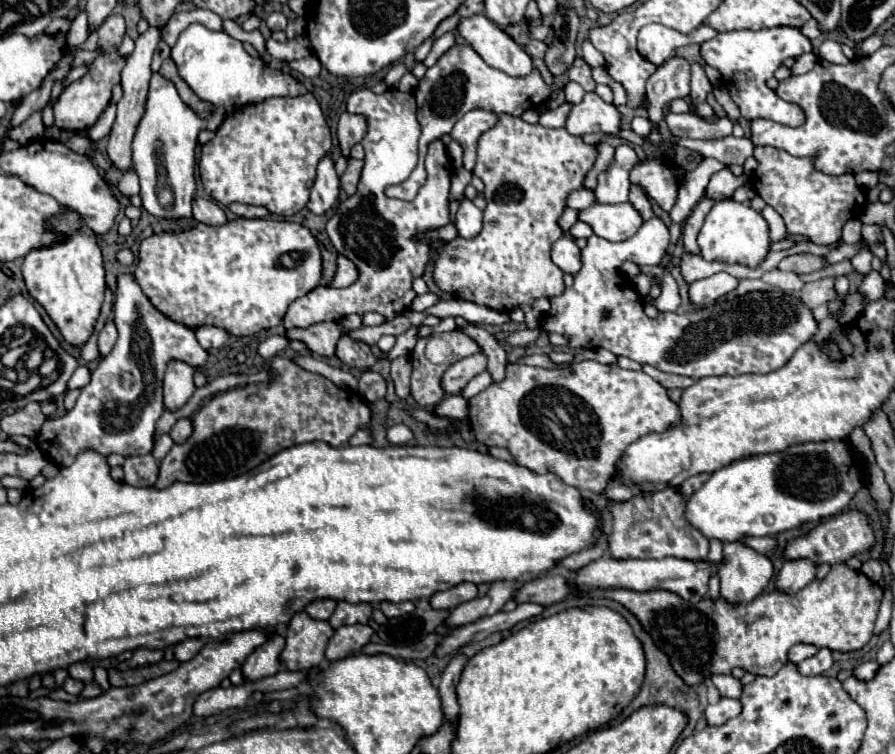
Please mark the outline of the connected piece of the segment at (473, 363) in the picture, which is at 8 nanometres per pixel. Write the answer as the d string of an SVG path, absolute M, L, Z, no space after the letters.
M478 351L476 355L470 355L470 357L464 357L460 359L458 363L454 363L446 373L444 373L444 379L442 379L442 385L444 389L454 395L454 393L460 393L464 389L464 385L476 377L478 373L486 371L486 355L484 351Z

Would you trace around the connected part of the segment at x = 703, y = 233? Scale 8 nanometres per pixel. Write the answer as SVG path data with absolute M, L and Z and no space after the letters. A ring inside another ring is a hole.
M724 199L714 203L710 213L706 215L706 221L698 233L698 245L706 261L744 263L748 267L756 267L770 249L768 223L750 205L738 203L734 199Z

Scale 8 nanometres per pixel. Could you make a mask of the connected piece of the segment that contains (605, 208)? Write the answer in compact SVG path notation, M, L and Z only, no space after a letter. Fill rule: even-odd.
M596 201L592 207L578 211L578 219L590 225L594 235L614 243L632 237L642 225L640 215L636 215L636 209L630 203L610 205Z

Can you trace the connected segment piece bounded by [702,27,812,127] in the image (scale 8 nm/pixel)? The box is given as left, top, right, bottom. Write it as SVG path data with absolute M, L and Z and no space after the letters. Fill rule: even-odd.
M794 27L718 33L714 39L702 43L704 61L722 73L722 83L730 91L734 103L740 107L744 119L764 117L788 127L800 127L806 121L804 109L794 103L782 101L772 89L766 87L766 79L774 75L774 71L782 65L784 59L796 59L808 51L812 51L810 39L800 35L800 31Z

